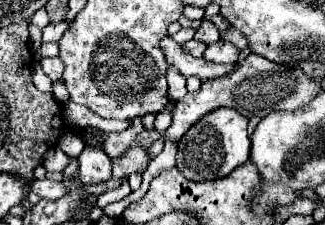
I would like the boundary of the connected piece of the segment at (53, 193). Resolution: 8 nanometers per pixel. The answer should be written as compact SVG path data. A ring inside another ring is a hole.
M32 179L30 191L36 193L40 199L52 199L52 201L60 199L66 193L66 189L64 189L62 183L50 181L50 179Z

